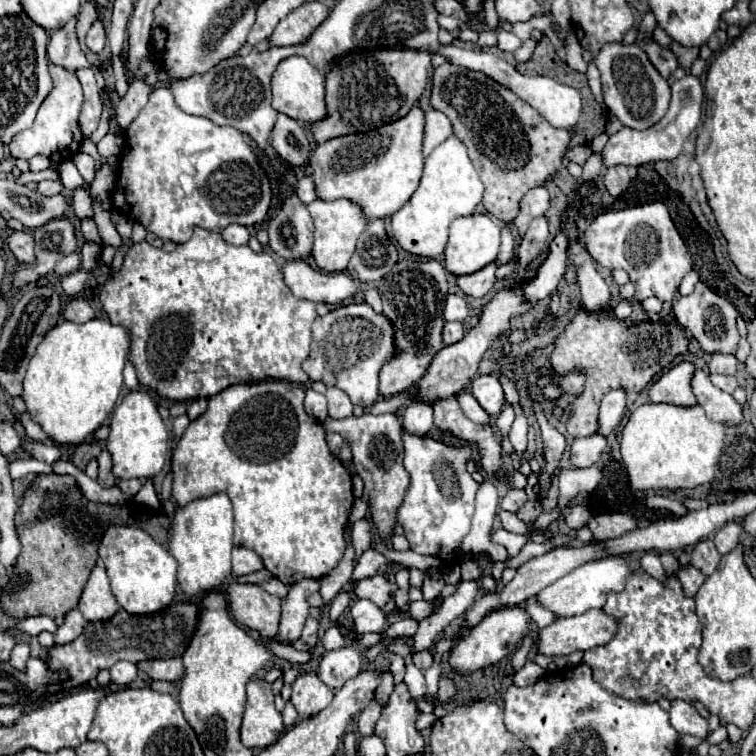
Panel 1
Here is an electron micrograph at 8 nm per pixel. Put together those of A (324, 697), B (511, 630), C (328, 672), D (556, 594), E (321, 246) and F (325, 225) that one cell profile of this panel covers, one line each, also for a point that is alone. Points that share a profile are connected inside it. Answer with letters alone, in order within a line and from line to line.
A
B
C
D
E F

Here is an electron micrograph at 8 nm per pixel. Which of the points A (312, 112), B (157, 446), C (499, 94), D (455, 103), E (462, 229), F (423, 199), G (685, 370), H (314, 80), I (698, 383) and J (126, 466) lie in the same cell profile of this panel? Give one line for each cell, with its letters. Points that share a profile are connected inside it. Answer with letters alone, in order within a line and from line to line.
A H
B J
C D
E
F
G
I

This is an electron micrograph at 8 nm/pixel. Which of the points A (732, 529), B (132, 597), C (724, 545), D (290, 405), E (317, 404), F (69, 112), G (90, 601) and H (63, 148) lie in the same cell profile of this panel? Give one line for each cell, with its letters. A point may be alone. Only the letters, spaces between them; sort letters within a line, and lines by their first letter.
A C
B
D
E
F H
G

